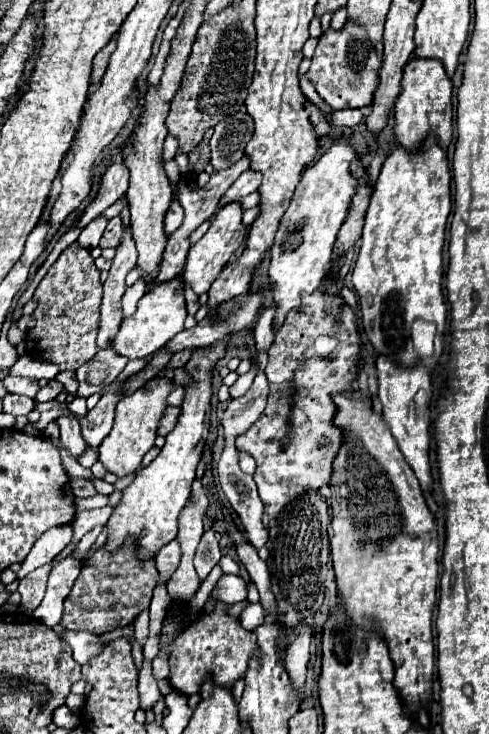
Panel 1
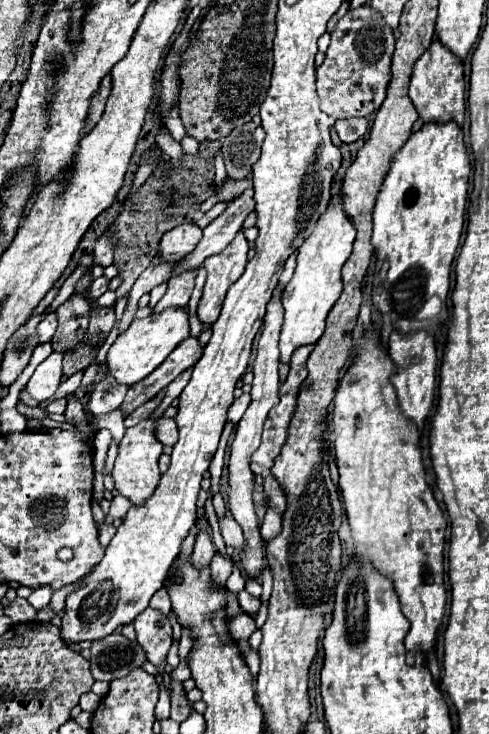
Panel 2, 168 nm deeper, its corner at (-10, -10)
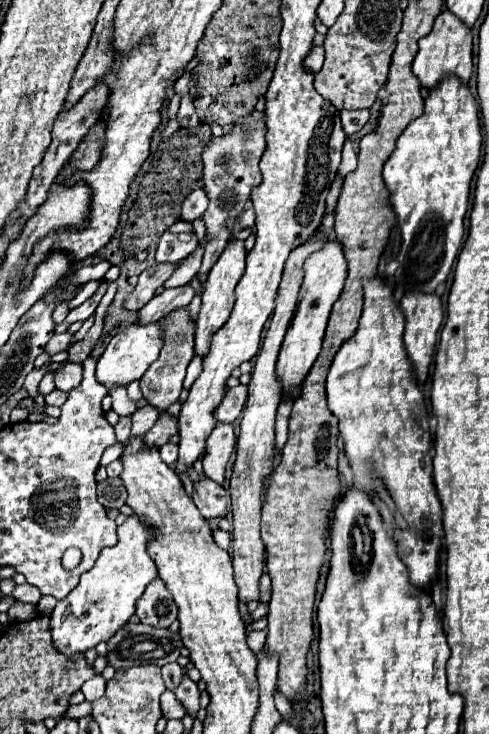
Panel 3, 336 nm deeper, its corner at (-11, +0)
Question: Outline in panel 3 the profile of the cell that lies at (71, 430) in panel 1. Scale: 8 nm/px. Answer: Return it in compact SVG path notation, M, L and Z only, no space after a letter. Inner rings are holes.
M64 360L62 366L54 374L56 388L64 390L64 392L76 388L80 384L80 378L82 378L82 364L74 364L74 362L68 362L68 360Z

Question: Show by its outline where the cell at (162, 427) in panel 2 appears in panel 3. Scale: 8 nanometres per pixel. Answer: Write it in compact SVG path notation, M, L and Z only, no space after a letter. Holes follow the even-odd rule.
M162 414L158 418L158 422L154 424L154 428L144 436L144 446L164 446L170 436L176 434L176 420L170 414Z

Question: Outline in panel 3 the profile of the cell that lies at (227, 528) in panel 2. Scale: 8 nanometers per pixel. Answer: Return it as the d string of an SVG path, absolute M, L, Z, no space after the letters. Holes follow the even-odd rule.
M202 476L198 482L194 482L192 502L196 504L196 508L204 518L220 518L226 516L228 490L216 484L214 480Z

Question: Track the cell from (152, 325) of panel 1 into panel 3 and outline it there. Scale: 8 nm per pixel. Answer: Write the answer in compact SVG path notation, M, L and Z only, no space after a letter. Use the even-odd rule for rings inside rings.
M154 322L152 326L140 326L130 324L124 330L120 330L110 344L106 346L104 354L98 360L96 368L96 380L110 392L116 386L128 386L134 380L140 380L144 370L148 370L148 362L154 362L160 354L160 322Z

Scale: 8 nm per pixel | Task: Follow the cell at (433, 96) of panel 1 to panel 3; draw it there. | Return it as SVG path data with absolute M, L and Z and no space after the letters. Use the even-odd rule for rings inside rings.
M442 10L436 20L434 28L428 36L418 42L420 50L412 64L412 72L418 76L420 84L428 90L440 82L446 74L456 74L460 80L468 82L472 74L472 28L468 28L460 18L456 18L450 10Z

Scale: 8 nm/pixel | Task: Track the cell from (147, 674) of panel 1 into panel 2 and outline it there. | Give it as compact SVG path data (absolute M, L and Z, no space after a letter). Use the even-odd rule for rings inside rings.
M145 608L135 620L133 620L135 632L137 632L137 642L147 654L147 660L161 670L165 666L167 650L171 646L171 624L165 614Z

